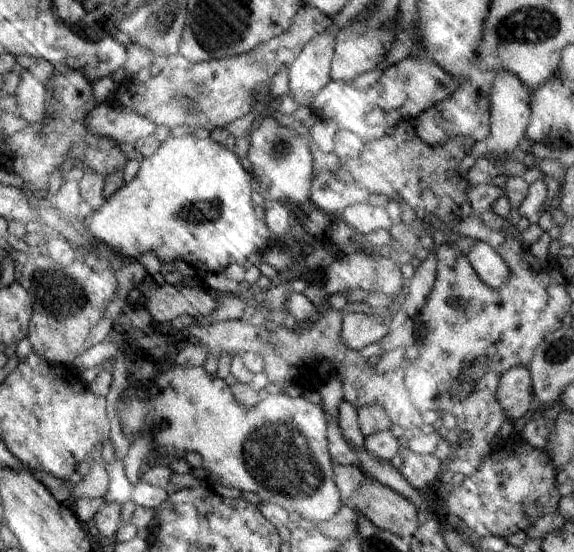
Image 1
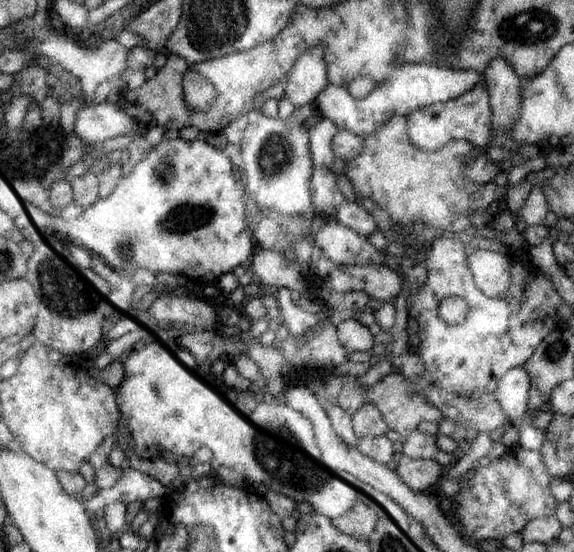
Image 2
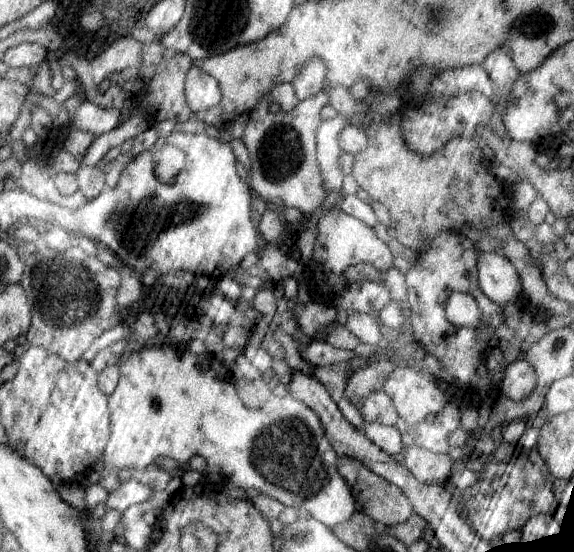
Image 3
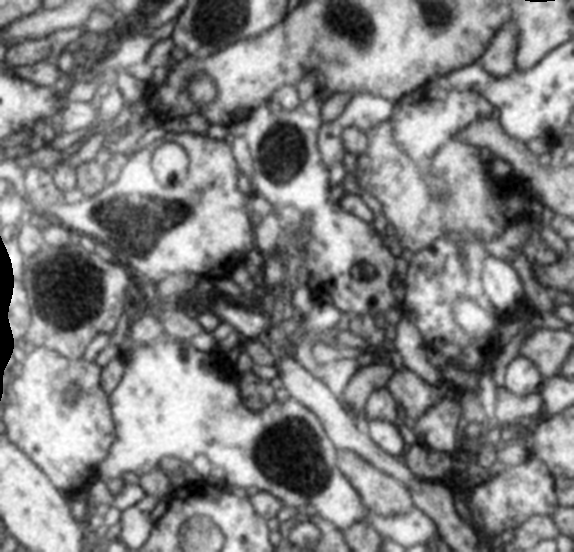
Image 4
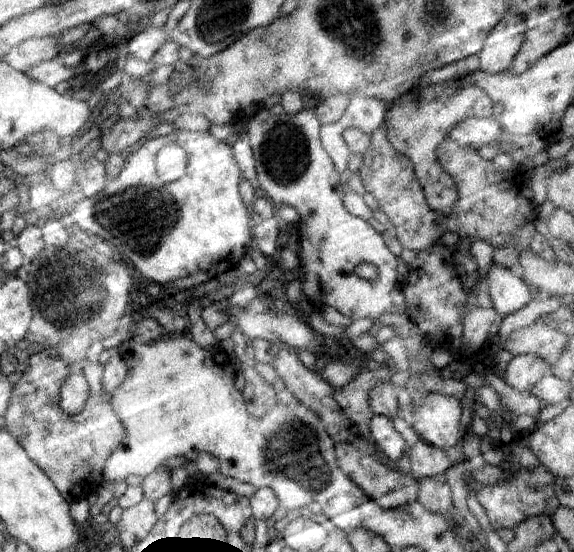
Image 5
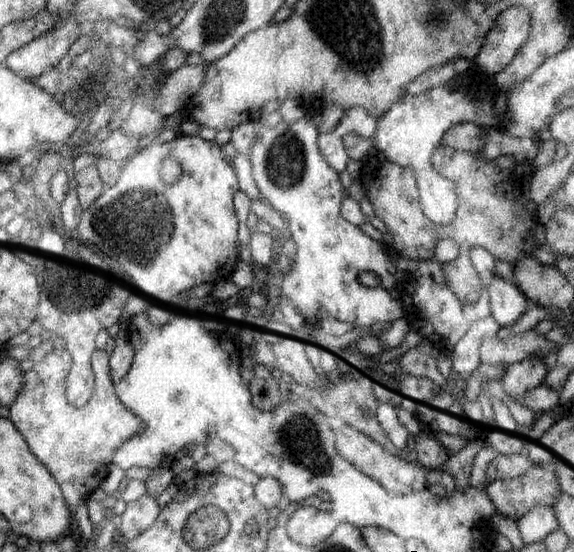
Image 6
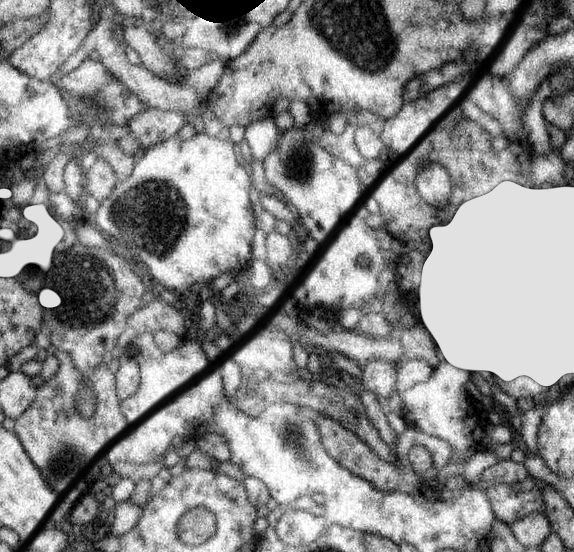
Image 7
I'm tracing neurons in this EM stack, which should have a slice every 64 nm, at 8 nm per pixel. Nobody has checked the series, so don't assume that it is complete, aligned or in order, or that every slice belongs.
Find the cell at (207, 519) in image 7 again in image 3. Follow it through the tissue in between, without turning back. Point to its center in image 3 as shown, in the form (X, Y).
(198, 543)

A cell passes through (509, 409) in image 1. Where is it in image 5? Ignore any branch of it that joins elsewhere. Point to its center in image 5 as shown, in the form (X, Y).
(523, 372)

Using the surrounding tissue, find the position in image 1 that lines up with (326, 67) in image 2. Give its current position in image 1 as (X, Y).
(328, 65)

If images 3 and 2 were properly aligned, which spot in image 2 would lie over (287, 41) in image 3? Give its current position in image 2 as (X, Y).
(285, 43)

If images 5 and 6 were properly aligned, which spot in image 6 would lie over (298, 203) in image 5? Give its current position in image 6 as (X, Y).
(294, 213)

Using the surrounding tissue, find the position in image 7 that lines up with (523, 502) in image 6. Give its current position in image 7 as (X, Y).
(517, 509)

